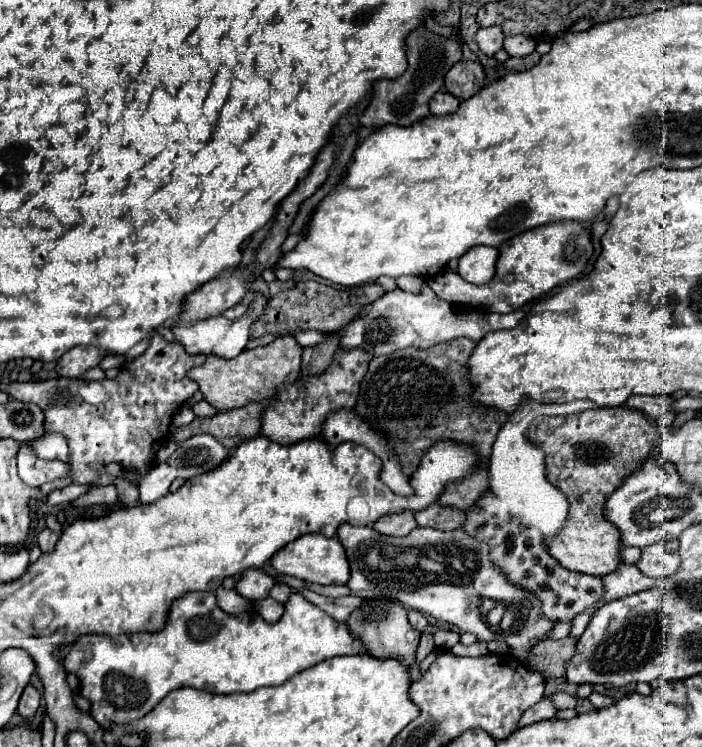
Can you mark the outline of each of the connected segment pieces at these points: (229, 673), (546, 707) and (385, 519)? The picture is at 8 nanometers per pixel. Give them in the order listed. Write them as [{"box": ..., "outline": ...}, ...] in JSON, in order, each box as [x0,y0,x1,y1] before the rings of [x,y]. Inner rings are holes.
[{"box":[66,592,368,728],"outline":[[[190,592],[186,594],[184,598],[176,600],[172,610],[170,610],[170,618],[168,618],[168,624],[162,632],[156,632],[156,634],[148,634],[148,632],[138,632],[138,634],[124,634],[124,636],[116,636],[116,638],[110,638],[110,636],[80,636],[76,640],[76,644],[70,648],[68,656],[66,656],[66,670],[72,674],[76,674],[80,678],[80,694],[84,698],[90,700],[92,704],[92,718],[102,726],[102,728],[110,728],[110,720],[116,722],[116,724],[128,724],[130,720],[138,720],[142,716],[146,716],[168,692],[176,690],[176,688],[184,688],[184,686],[192,686],[192,688],[198,688],[198,690],[208,690],[212,694],[232,694],[232,692],[252,692],[256,688],[262,688],[262,686],[280,686],[284,684],[288,678],[292,678],[296,672],[302,672],[304,668],[310,668],[326,658],[334,658],[334,656],[342,656],[342,654],[368,654],[364,642],[360,638],[356,638],[346,624],[342,622],[336,622],[332,620],[326,612],[322,612],[318,606],[314,606],[312,602],[304,600],[304,596],[300,596],[298,592],[290,594],[288,602],[286,602],[286,610],[282,614],[282,618],[276,622],[276,624],[268,624],[264,622],[264,618],[250,610],[250,612],[242,612],[242,616],[232,616],[232,614],[224,614],[218,604],[216,604],[216,596],[214,592]]]},{"box":[520,696,556,726],"outline":[[[542,696],[542,700],[538,704],[534,704],[520,720],[520,726],[528,726],[532,722],[538,722],[538,720],[550,720],[550,718],[556,718],[556,706],[554,702],[550,700],[550,696]]]},{"box":[374,512,416,536],"outline":[[[402,512],[402,514],[388,514],[382,516],[376,524],[374,530],[384,534],[384,536],[408,536],[416,528],[416,520],[412,512]]]}]

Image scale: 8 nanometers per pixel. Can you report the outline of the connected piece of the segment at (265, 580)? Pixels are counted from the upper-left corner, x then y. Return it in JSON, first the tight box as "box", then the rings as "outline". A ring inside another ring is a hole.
{"box":[236,568,274,600],"outline":[[[248,568],[236,584],[236,590],[248,600],[264,600],[274,586],[274,576],[262,568]]]}

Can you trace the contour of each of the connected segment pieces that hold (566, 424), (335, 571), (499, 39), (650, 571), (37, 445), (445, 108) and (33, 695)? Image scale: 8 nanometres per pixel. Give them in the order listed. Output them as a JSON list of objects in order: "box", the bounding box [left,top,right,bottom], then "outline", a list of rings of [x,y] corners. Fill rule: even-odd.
[{"box":[526,406,660,576],"outline":[[[624,406],[594,408],[594,410],[568,414],[568,416],[538,416],[530,424],[526,438],[544,450],[546,476],[552,480],[552,484],[556,488],[560,488],[568,496],[568,502],[570,502],[570,512],[568,512],[568,520],[566,520],[564,528],[560,530],[560,534],[546,538],[546,548],[548,548],[550,556],[556,558],[564,568],[592,574],[592,576],[604,576],[604,574],[614,572],[620,566],[620,534],[618,534],[616,526],[612,528],[612,524],[602,516],[604,500],[606,500],[606,496],[610,496],[614,492],[614,488],[618,488],[622,484],[622,480],[628,476],[628,472],[632,472],[632,468],[640,466],[642,460],[646,460],[652,454],[652,448],[658,442],[656,440],[658,434],[660,434],[660,428],[656,424],[652,424],[642,412],[636,412],[636,410],[630,410]],[[616,450],[622,450],[624,454],[626,454],[626,450],[632,450],[632,452],[628,452],[632,456],[628,458],[628,462],[622,460],[624,456],[618,456],[620,460],[614,462]]]},{"box":[270,536,350,586],"outline":[[[300,536],[300,540],[294,540],[284,550],[276,552],[276,556],[270,562],[280,574],[294,576],[294,578],[300,578],[300,580],[306,580],[306,582],[314,582],[314,584],[322,584],[322,586],[346,584],[348,576],[350,576],[350,568],[348,568],[344,546],[340,544],[340,540],[336,536],[334,538]]]},{"box":[478,26,504,56],"outline":[[[488,26],[488,28],[480,28],[478,30],[478,46],[484,54],[494,56],[504,42],[504,34],[498,26]]]},{"box":[636,540,680,580],"outline":[[[678,540],[642,548],[642,554],[640,554],[640,560],[636,566],[644,576],[654,576],[658,580],[674,574],[676,568],[680,566]]]},{"box":[28,432,68,460],"outline":[[[46,432],[28,444],[42,460],[68,460],[68,444],[64,442],[64,436],[56,432]]]},{"box":[430,92,458,116],"outline":[[[436,92],[436,96],[432,96],[432,100],[430,100],[430,114],[434,114],[434,116],[440,116],[440,114],[452,114],[452,112],[456,112],[456,108],[458,108],[458,100],[452,96],[452,94],[448,94],[448,92]]]},{"box":[18,684,40,718],"outline":[[[28,684],[22,692],[22,698],[20,698],[20,704],[18,704],[18,712],[24,716],[24,718],[30,718],[40,706],[40,692]]]}]

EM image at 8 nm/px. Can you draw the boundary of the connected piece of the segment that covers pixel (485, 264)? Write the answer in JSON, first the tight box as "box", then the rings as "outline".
{"box":[458,246,498,284],"outline":[[[484,246],[470,248],[460,258],[458,274],[470,284],[488,284],[488,280],[492,280],[494,276],[496,260],[498,260],[496,248],[484,248]]]}

